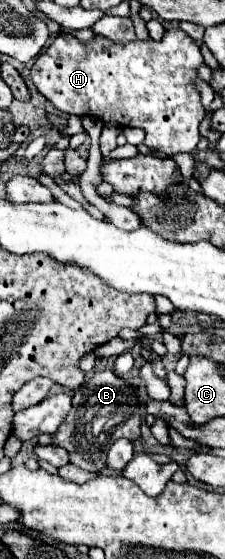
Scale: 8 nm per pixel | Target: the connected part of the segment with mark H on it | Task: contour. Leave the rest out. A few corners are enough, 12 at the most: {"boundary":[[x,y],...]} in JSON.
{"boundary":[[182,29],[114,43],[60,33],[32,65],[62,113],[190,153],[206,117]]}

